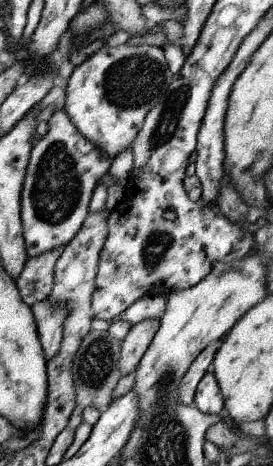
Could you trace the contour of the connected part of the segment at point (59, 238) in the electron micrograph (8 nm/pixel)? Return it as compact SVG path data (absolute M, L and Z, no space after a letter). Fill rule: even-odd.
M54 107L48 125L47 133L32 146L21 191L21 222L28 258L35 258L40 254L62 248L76 237L89 214L89 203L94 188L108 175L113 162L108 154L78 131L64 107L61 109Z

